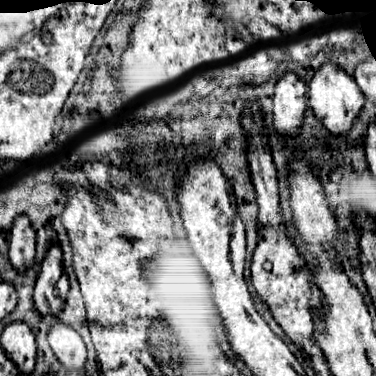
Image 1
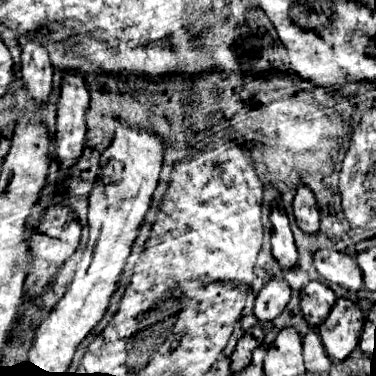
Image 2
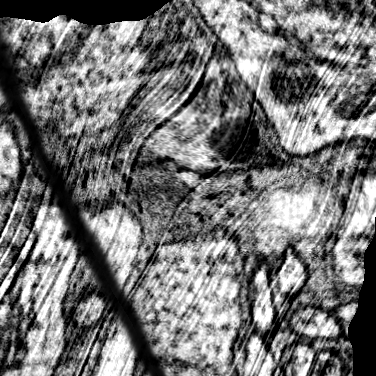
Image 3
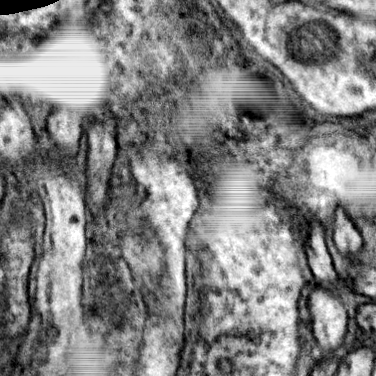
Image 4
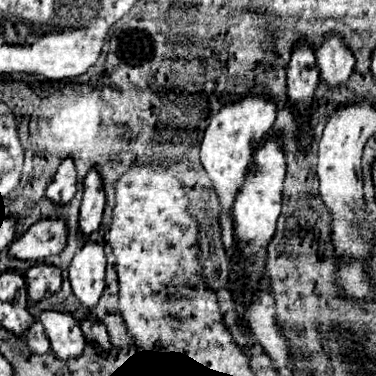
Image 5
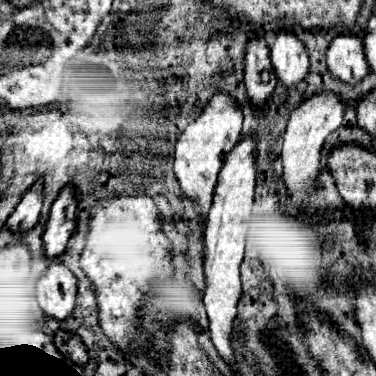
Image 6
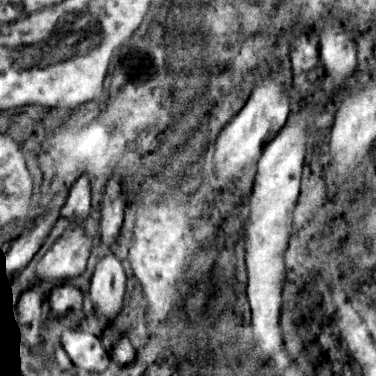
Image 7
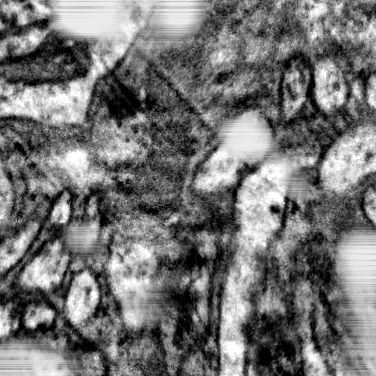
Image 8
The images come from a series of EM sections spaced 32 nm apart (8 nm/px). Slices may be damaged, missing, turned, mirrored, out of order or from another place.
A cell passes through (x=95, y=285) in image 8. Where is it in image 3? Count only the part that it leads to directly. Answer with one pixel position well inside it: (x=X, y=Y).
(x=257, y=372)

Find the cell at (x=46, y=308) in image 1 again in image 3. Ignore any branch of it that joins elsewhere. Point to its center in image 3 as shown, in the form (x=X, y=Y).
(x=261, y=297)

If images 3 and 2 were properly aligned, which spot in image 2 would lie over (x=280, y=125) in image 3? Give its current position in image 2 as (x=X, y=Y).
(x=292, y=49)

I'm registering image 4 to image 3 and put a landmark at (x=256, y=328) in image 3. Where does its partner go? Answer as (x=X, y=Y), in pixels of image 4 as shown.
(x=322, y=289)

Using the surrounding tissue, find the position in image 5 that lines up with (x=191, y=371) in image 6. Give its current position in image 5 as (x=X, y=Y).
(x=209, y=354)

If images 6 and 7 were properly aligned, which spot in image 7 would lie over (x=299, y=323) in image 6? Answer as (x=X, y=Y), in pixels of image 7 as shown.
(x=342, y=315)

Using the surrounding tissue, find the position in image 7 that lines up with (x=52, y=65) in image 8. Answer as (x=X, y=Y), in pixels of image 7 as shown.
(x=64, y=46)

